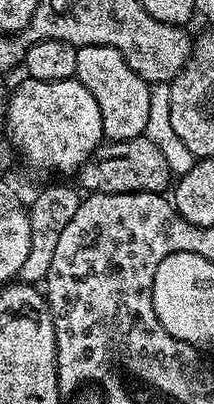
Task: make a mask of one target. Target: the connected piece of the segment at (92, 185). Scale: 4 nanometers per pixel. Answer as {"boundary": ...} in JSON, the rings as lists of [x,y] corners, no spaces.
{"boundary":[[[146,136],[126,140],[111,140],[97,145],[87,162],[79,170],[80,187],[86,193],[94,192],[159,192],[164,193],[171,184],[167,158],[159,154],[159,146]]]}

